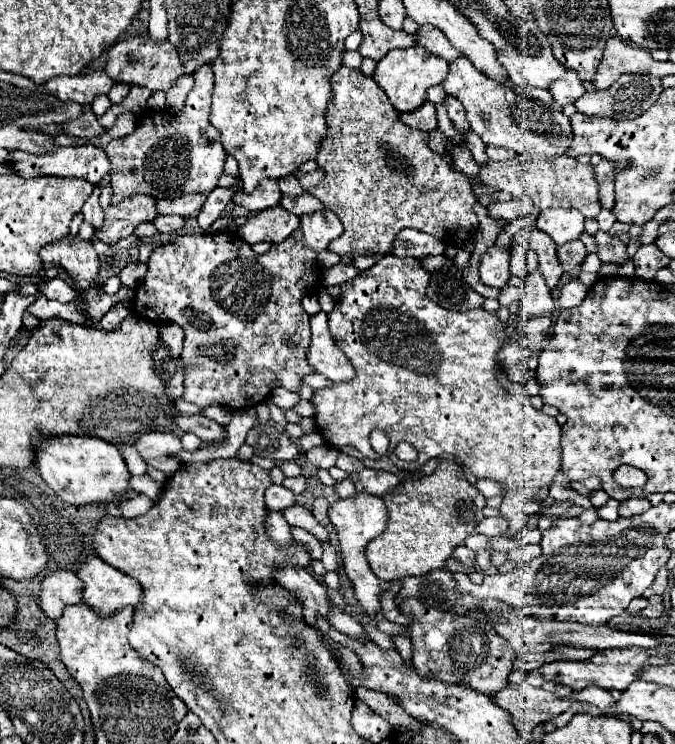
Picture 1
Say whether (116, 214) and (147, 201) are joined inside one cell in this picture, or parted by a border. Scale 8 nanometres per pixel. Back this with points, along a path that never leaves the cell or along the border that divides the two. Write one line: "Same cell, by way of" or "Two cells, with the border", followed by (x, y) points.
Same cell, by way of (131, 206)

